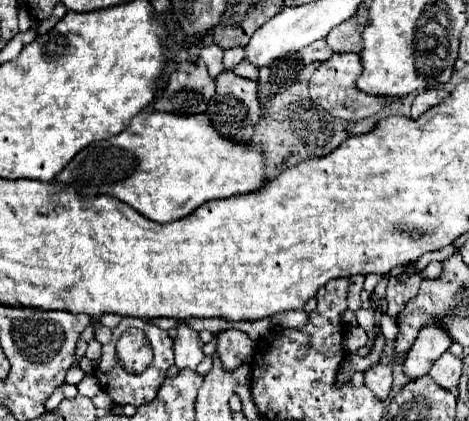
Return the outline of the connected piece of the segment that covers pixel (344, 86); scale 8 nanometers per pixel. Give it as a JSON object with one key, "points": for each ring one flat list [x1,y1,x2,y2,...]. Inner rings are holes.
{"points":[[334,53,328,61,324,61,310,79,310,99,318,103,324,111,328,111,332,117,358,121,364,117,372,117,374,113,380,113,386,109,386,105,392,105,390,99,384,97,368,97,366,93,360,93,356,89,356,79,360,77,360,57,356,53]]}

